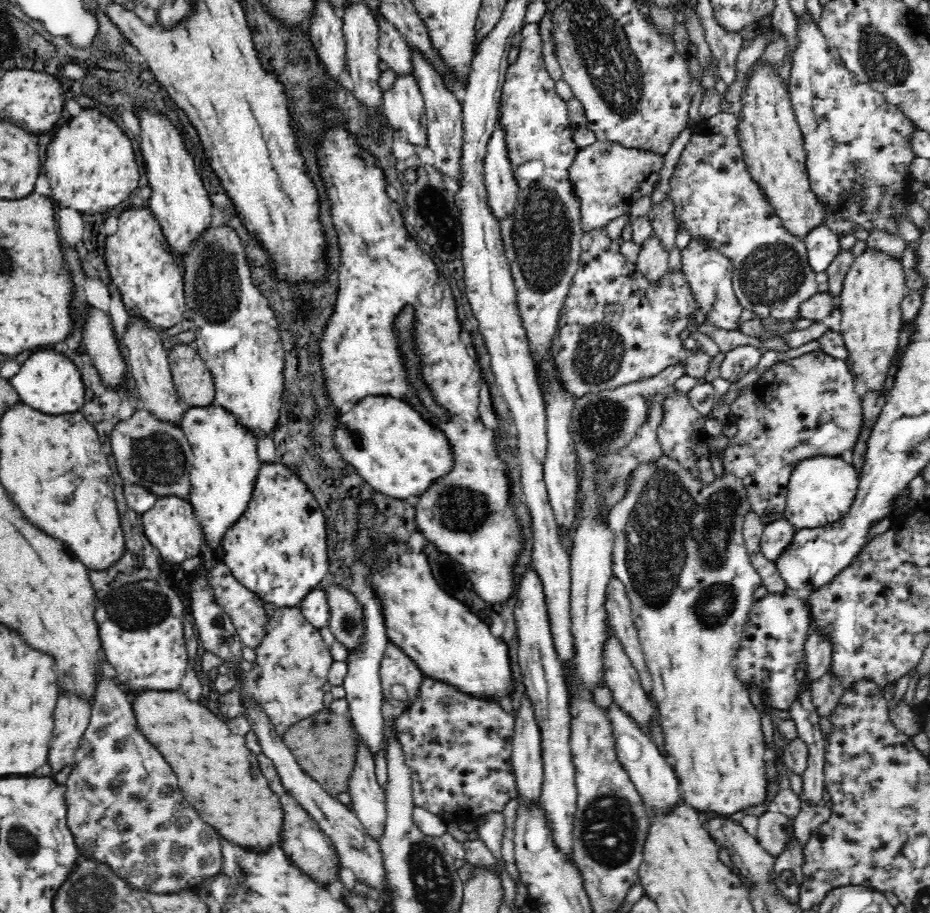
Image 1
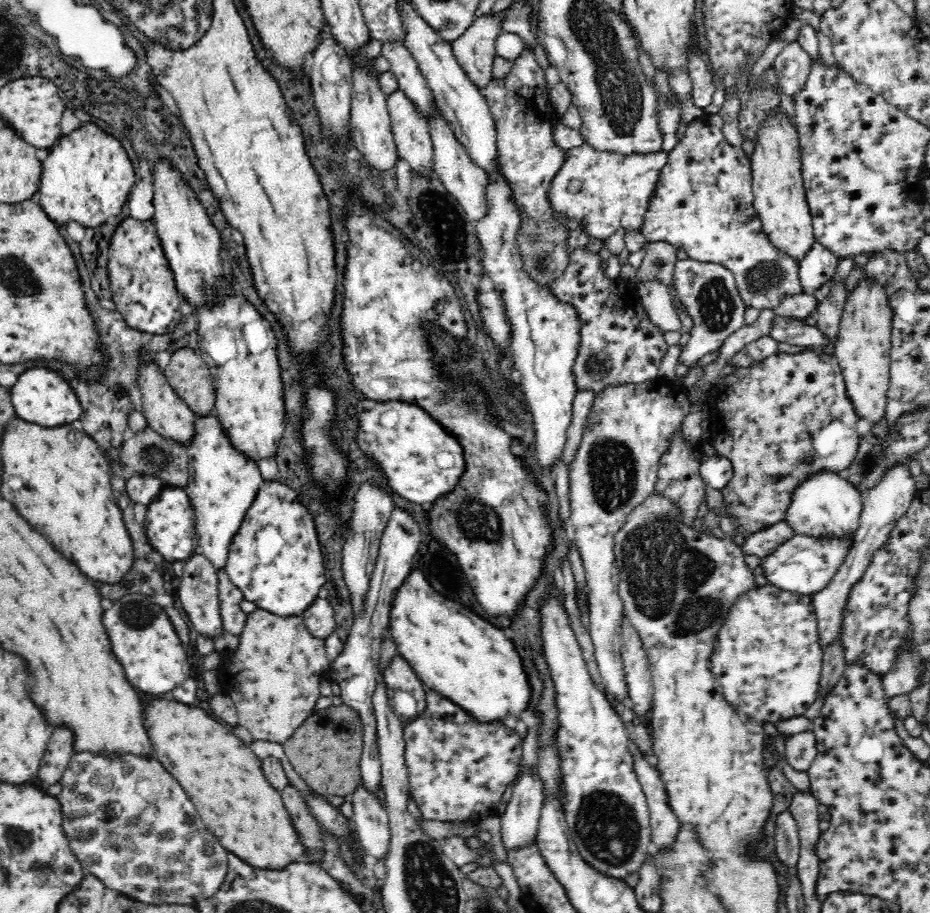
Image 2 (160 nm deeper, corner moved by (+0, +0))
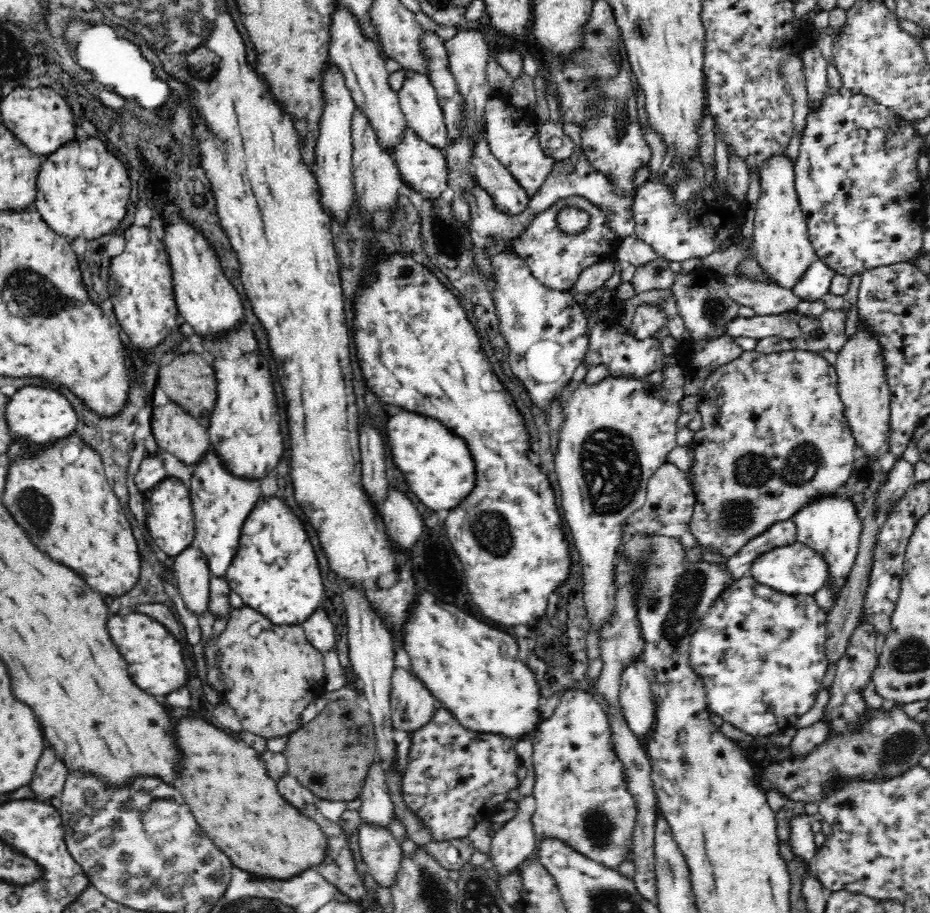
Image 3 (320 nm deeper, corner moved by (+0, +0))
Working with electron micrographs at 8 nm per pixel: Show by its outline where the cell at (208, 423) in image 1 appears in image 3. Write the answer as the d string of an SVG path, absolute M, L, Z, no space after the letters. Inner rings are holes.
M210 448L197 462L190 483L192 508L195 516L195 537L191 546L201 550L208 561L212 577L224 578L236 546L240 544L242 526L260 498L260 482L256 479L232 476L230 470L220 461L219 455Z

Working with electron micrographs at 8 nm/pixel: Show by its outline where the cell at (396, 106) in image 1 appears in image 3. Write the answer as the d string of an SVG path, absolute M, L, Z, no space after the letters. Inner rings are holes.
M406 128L400 144L393 152L394 162L402 182L412 189L416 189L423 199L437 199L448 187L447 166L444 152L438 148L431 147L422 141L414 131Z

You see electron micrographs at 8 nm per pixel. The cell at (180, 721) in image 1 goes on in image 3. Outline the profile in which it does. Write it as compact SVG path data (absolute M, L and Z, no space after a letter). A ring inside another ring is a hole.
M182 718L176 736L186 756L184 776L176 780L176 788L188 798L208 838L228 854L234 866L268 874L268 878L292 878L296 870L324 862L328 844L324 831L302 810L292 810L284 802L256 750L200 718Z

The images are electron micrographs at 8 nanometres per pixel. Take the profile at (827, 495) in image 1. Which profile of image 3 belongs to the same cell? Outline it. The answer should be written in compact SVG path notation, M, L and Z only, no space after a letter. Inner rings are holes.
M839 496L816 498L796 511L792 519L797 528L796 540L812 547L827 562L828 579L822 587L832 591L832 597L838 598L854 566L863 530L854 503L850 499L842 500Z

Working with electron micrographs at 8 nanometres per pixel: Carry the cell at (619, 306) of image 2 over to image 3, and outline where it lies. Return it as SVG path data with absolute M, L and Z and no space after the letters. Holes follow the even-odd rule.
M573 287L568 291L580 303L584 316L587 316L588 351L584 354L584 360L580 361L580 366L584 366L584 370L596 370L596 366L604 366L604 370L608 370L608 376L627 379L648 378L648 374L661 370L665 357L661 342L658 342L653 336L644 340L633 338L628 331L632 322L628 322L628 318L618 315L619 311L614 308L606 307L596 310L596 302L600 302L600 290L594 290L588 294L578 294Z

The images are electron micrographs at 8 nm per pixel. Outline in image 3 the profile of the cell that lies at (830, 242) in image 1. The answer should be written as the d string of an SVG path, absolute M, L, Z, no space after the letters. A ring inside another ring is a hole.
M817 258L814 264L806 270L801 282L798 282L792 291L802 301L816 302L816 300L821 300L825 294L830 293L834 276L835 273Z

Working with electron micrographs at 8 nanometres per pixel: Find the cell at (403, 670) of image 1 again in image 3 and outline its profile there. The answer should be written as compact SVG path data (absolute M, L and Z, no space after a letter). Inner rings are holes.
M401 667L394 669L390 706L398 732L410 734L430 722L436 710L434 701L434 696L413 672Z

